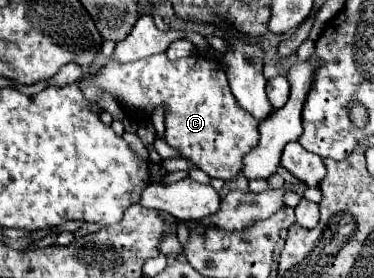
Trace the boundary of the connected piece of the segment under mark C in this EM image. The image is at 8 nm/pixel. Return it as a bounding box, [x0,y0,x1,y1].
[79,54,257,180]

